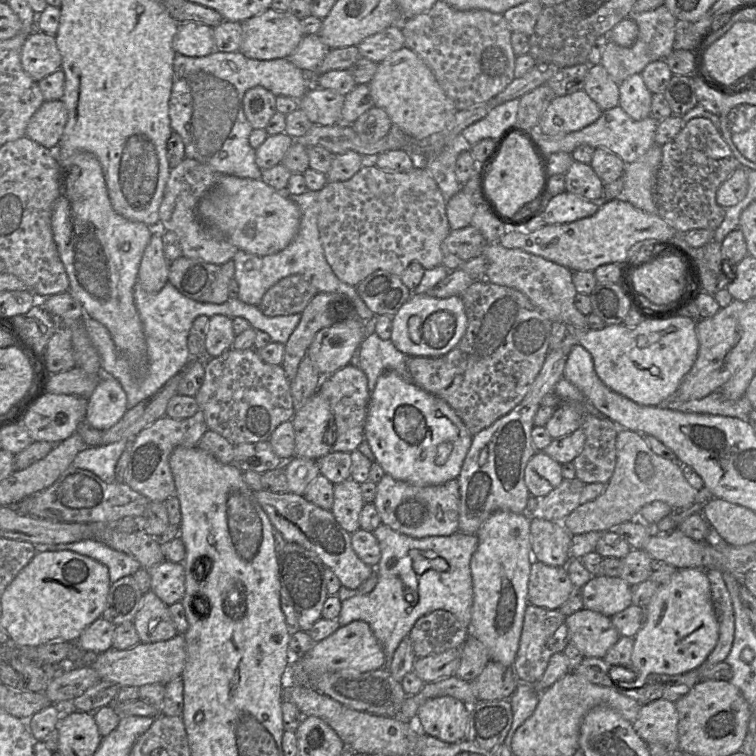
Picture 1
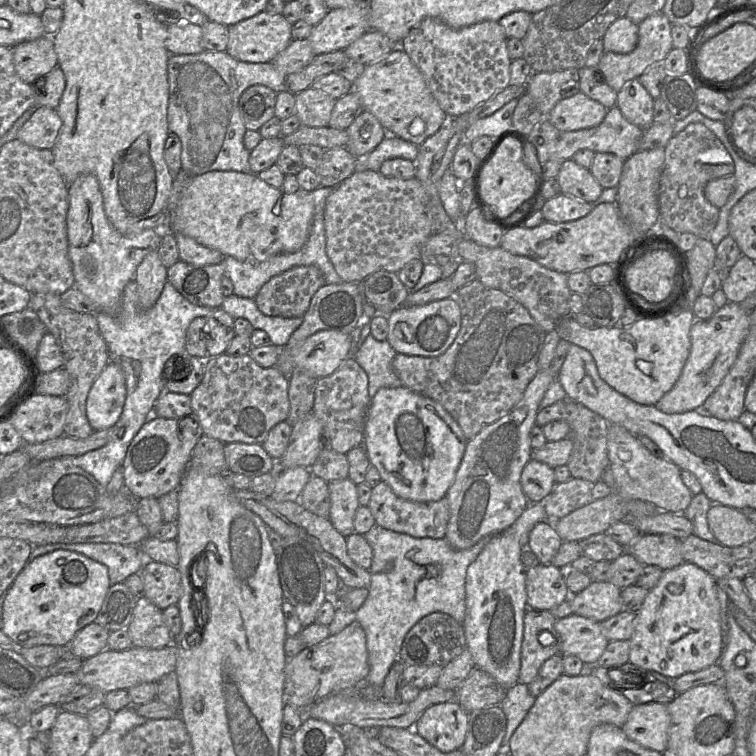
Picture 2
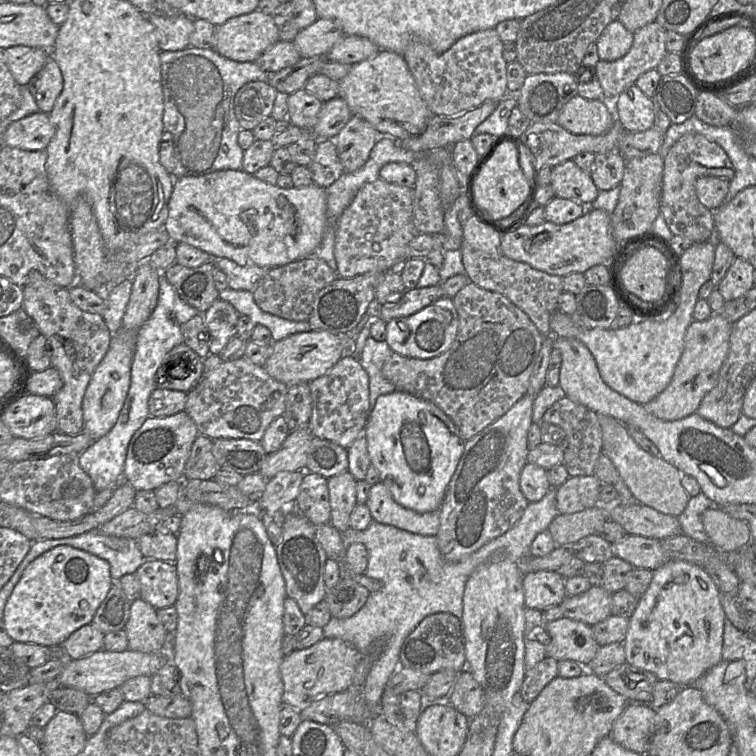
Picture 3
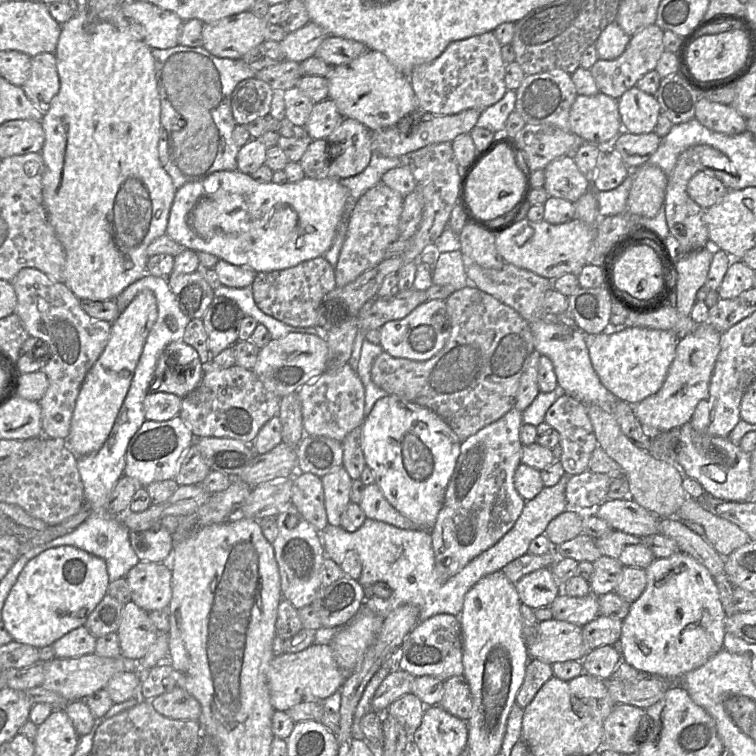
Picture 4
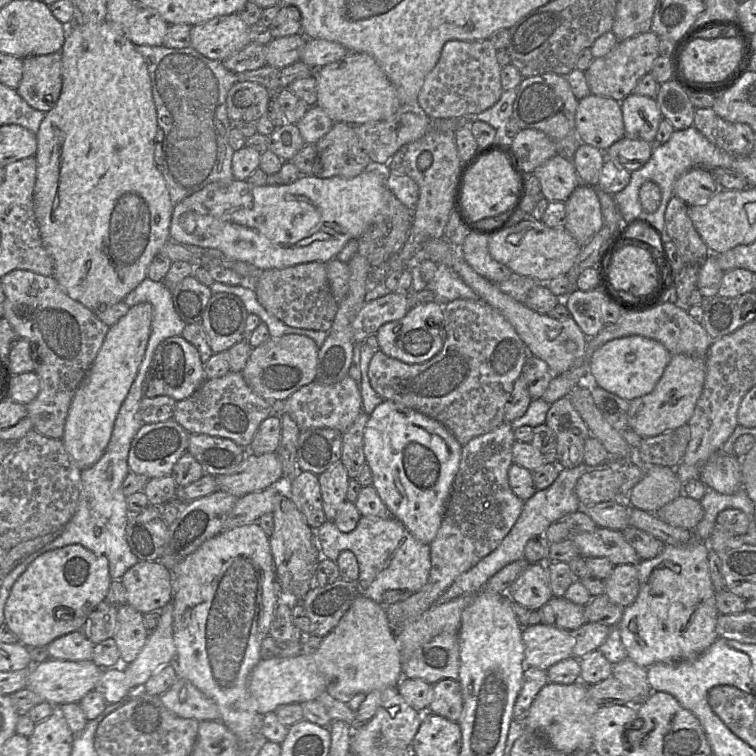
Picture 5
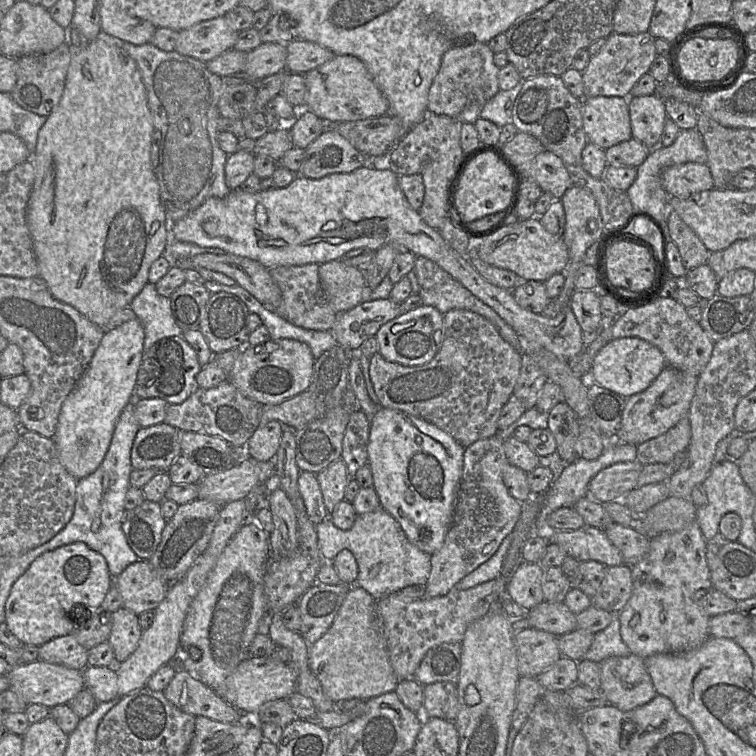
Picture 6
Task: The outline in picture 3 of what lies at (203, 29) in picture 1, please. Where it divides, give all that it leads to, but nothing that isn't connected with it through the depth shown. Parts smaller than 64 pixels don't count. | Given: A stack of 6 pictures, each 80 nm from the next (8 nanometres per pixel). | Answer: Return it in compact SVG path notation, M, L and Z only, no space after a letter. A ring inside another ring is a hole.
M145 14L159 32L159 47L162 51L179 51L189 47L189 37L194 31L193 21L185 15L163 17Z

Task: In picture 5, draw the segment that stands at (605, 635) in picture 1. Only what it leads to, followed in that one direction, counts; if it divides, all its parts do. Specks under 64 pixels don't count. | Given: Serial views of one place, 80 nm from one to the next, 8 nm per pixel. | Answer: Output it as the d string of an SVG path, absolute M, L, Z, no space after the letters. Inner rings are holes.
M543 623L523 628L525 666L548 670L554 664L573 657L575 639L570 632Z

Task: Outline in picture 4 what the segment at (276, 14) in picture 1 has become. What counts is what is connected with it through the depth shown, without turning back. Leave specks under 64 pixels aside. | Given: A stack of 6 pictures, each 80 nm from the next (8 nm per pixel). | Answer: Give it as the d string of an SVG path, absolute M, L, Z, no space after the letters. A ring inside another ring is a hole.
M250 11L228 16L213 23L204 23L202 47L216 57L240 60L265 41L264 32L267 25L270 24Z

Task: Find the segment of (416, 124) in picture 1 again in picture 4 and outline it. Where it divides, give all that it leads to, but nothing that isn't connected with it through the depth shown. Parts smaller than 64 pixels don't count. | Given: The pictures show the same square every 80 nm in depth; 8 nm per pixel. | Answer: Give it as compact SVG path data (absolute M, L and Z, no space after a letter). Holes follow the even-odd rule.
M367 51L364 55L343 65L333 66L325 77L328 80L329 94L343 118L352 118L371 131L395 126L403 117L418 110L418 101L409 78L399 72L379 51Z

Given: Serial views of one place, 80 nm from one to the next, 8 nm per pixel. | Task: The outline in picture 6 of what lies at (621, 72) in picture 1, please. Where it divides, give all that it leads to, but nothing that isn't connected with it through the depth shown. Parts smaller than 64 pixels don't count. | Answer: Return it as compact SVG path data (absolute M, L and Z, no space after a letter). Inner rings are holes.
M648 31L639 34L618 34L612 32L600 51L591 56L582 72L584 97L619 96L630 97L636 82L646 73L657 57L655 39Z

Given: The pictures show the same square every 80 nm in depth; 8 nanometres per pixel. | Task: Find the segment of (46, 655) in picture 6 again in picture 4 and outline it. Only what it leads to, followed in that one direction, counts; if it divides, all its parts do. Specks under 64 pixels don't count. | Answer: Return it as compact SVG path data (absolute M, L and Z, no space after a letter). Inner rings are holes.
M81 626L53 643L56 658L79 658L95 652L97 638Z

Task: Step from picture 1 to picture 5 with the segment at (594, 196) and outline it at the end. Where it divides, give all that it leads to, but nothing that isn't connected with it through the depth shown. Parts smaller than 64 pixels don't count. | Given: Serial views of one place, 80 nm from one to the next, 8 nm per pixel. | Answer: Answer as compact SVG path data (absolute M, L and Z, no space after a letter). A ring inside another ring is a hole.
M558 154L532 174L540 181L541 195L548 201L565 202L581 183L573 161Z

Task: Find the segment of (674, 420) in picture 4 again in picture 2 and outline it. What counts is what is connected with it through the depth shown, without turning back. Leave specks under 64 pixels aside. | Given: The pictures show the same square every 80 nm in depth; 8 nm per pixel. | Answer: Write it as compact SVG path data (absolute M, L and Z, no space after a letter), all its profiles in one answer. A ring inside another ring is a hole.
M727 302L709 319L695 319L690 328L689 356L674 386L655 404L658 410L667 414L702 410L705 400L720 385L738 356L749 331L750 312L739 303Z

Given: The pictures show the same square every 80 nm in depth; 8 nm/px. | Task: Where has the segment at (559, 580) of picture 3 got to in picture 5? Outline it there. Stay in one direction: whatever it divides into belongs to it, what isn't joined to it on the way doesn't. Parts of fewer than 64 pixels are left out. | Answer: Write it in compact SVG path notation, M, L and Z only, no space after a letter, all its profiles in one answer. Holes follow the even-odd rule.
M547 563L529 564L509 587L506 595L530 611L540 609L553 597Z

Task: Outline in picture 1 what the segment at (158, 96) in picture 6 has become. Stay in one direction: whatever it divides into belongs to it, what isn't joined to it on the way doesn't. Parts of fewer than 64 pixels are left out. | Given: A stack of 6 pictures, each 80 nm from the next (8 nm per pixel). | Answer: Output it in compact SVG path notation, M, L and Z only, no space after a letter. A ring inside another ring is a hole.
M213 52L207 56L189 57L176 53L173 62L173 85L169 100L170 125L184 143L185 157L211 166L221 174L240 178L261 179L262 170L255 161L255 150L249 144L253 127L247 120L243 109L243 97L246 91L262 86L276 97L287 96L300 100L314 86L317 77L313 73L296 67L288 58L257 60L244 56L240 52Z

